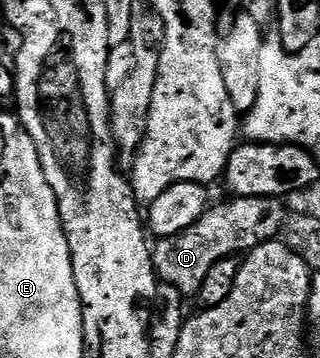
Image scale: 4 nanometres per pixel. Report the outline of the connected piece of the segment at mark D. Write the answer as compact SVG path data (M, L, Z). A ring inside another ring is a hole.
M232 197L230 201L223 202L220 206L212 205L193 225L185 228L185 232L181 232L177 236L160 238L154 243L155 273L166 285L177 288L185 296L198 295L205 275L208 274L209 268L213 268L213 264L217 264L217 260L250 252L261 244L276 241L284 233L289 217L289 210L283 207L284 199Z

